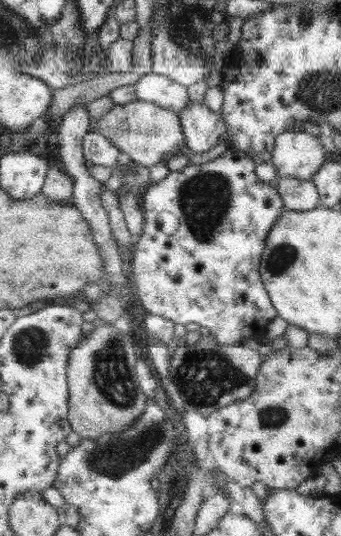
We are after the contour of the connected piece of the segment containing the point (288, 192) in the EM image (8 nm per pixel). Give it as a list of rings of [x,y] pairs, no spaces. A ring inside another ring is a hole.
[[[280,177],[277,189],[289,210],[315,210],[319,207],[319,203],[322,202],[319,189],[315,186],[315,182],[312,179],[300,180]]]

